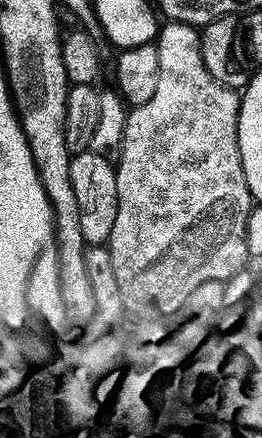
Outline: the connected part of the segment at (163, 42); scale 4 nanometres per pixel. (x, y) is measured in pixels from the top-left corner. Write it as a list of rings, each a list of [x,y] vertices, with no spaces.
[[[167,22],[159,29],[153,56],[158,61],[157,86],[151,90],[149,102],[132,107],[127,114],[123,145],[117,153],[117,222],[105,247],[113,258],[117,280],[131,280],[147,260],[155,260],[215,196],[227,192],[243,192],[246,186],[238,150],[238,114],[240,93],[217,82],[207,69],[201,32],[193,24]]]

